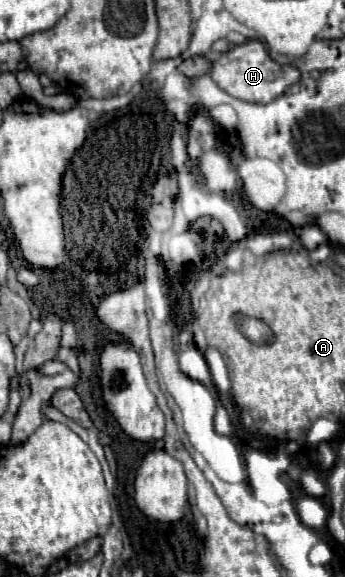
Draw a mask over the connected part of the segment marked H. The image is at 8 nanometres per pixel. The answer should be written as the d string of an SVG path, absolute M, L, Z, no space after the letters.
M253 39L253 41L235 45L233 49L225 51L213 63L211 77L223 91L227 91L229 95L233 95L237 99L251 101L251 103L271 103L279 95L283 95L293 83L297 83L301 79L301 73L293 65L279 65L277 61L273 61L269 57L265 45L257 39Z

